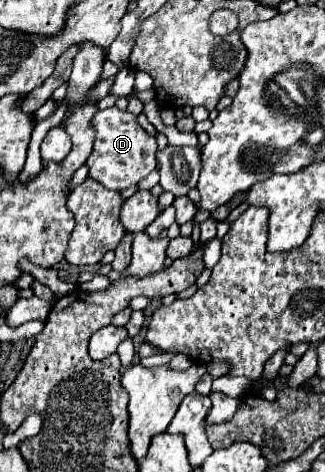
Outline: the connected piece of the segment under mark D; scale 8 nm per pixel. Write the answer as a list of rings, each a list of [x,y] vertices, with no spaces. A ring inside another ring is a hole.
[[[112,106],[102,112],[96,112],[92,124],[96,128],[96,136],[94,150],[86,160],[88,178],[100,182],[110,190],[124,190],[128,186],[136,186],[146,174],[150,174],[156,168],[156,138],[148,136],[140,128],[134,114]]]

